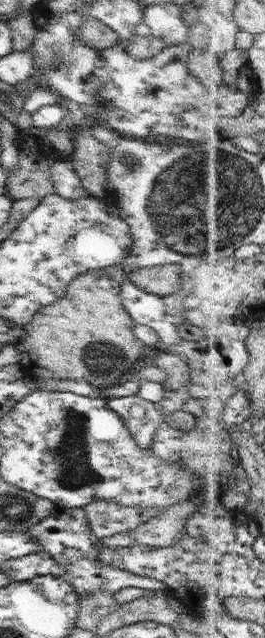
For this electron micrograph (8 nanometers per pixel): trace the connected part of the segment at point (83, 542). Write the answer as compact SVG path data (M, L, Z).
M56 507L52 512L42 519L37 525L28 529L27 533L32 538L37 538L42 549L49 552L55 562L67 572L69 581L73 584L79 597L87 595L95 590L119 591L122 587L140 587L156 591L168 591L163 582L147 576L136 576L131 578L127 572L105 567L99 563L100 537L89 527L86 511L83 508Z

